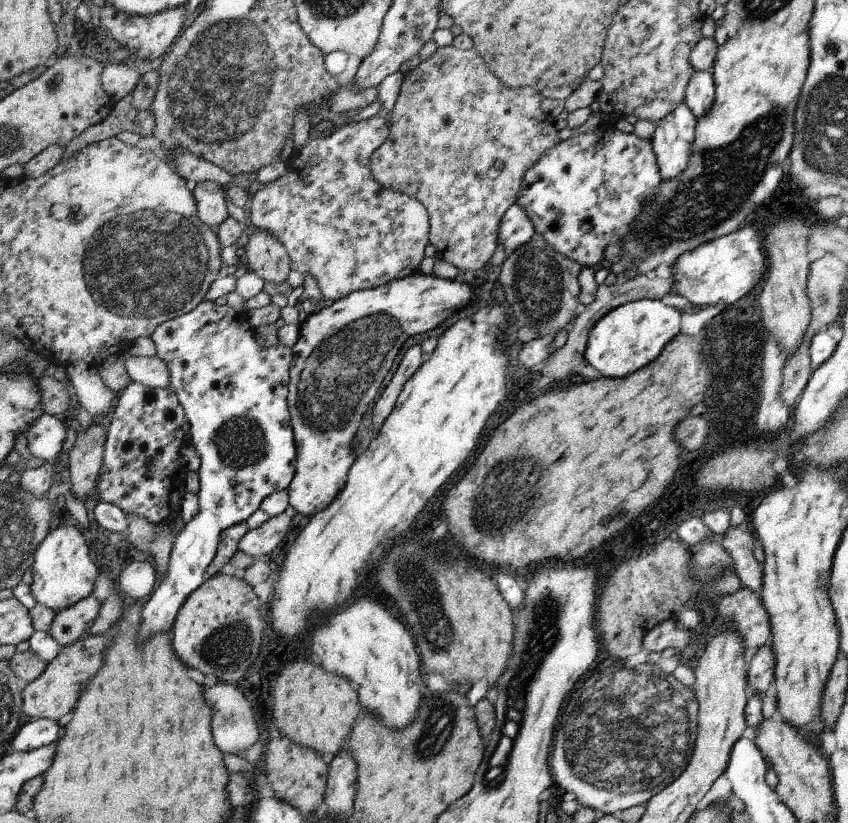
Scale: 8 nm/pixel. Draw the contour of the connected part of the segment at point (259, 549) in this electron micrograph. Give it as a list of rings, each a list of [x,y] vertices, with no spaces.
[[[288,505],[278,516],[269,517],[262,526],[250,529],[250,532],[242,538],[239,551],[251,557],[266,558],[288,534],[290,522],[295,514],[295,510]]]

